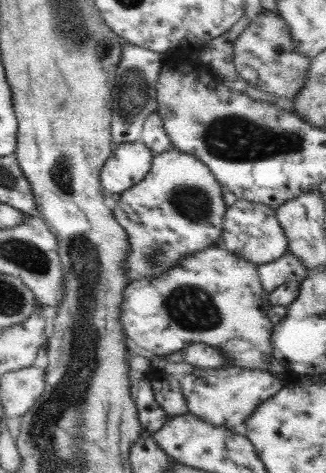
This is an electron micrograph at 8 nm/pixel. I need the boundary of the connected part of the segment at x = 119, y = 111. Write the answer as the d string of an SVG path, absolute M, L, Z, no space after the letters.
M124 42L112 91L111 138L113 146L140 143L143 125L147 116L158 108L155 87L166 54L167 52L157 53Z

